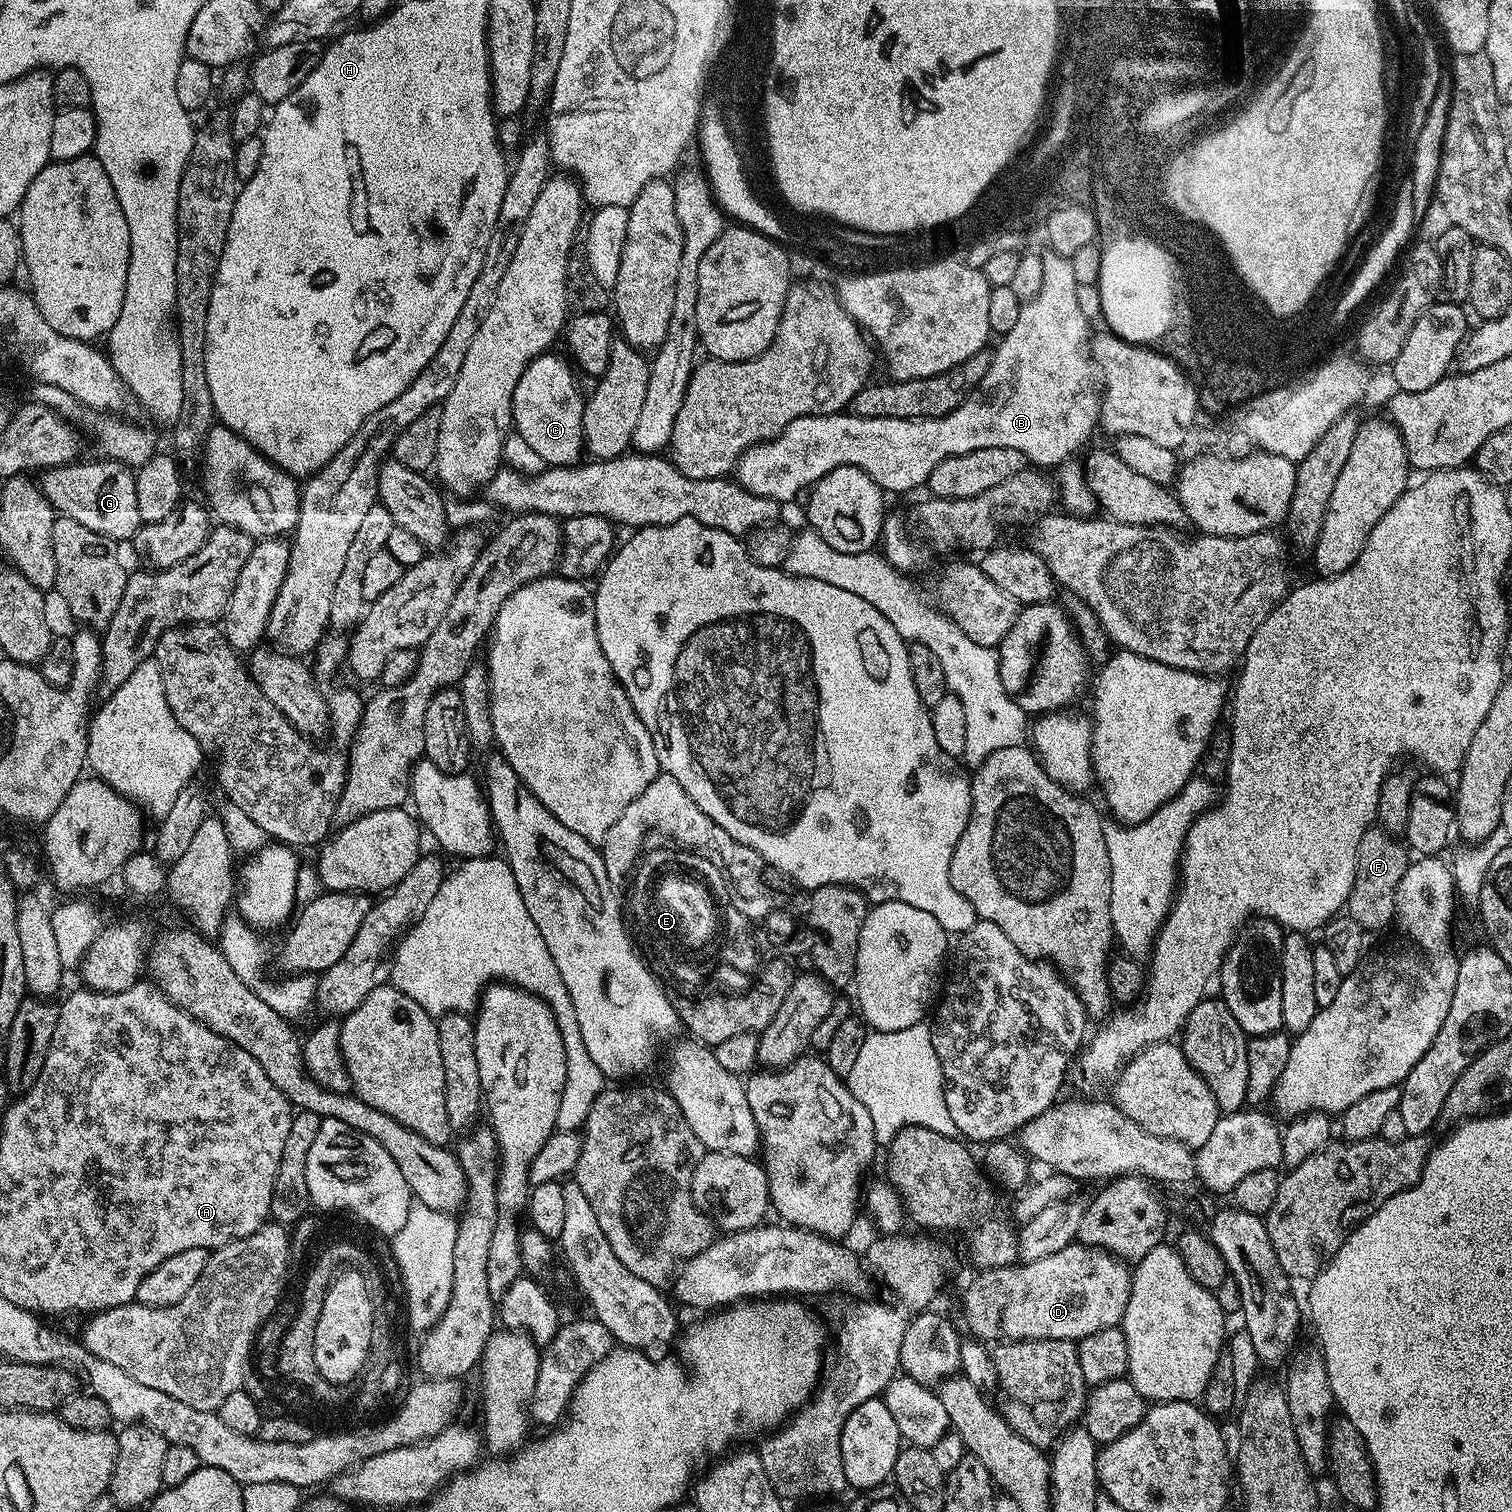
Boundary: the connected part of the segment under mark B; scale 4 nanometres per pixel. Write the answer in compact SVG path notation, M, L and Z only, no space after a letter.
M1048 250L1043 253L1044 261L1042 262L1042 290L1038 290L1038 294L1033 300L1026 300L1021 303L1020 313L1018 314L1018 323L1015 324L1010 331L1004 336L999 337L1000 345L994 348L992 352L992 361L986 370L986 374L982 378L982 382L966 397L962 403L954 409L950 414L945 416L922 416L919 420L903 420L902 418L862 418L851 414L837 414L835 416L803 416L794 422L790 422L784 429L779 432L772 440L764 440L760 444L748 448L740 455L736 461L734 469L735 483L742 485L747 492L752 492L756 496L765 496L777 502L785 502L784 500L792 500L800 491L807 489L809 486L821 480L826 474L830 474L830 470L834 470L838 466L854 466L858 470L862 470L877 484L885 493L891 492L908 492L911 488L927 485L928 476L934 470L934 466L938 466L938 462L942 462L951 456L958 454L970 454L970 450L986 450L986 446L1010 446L1014 450L1018 450L1024 456L1025 461L1031 462L1036 466L1048 466L1044 464L1058 464L1066 459L1071 452L1076 452L1088 440L1088 435L1092 431L1097 431L1098 417L1100 414L1100 397L1098 391L1098 380L1094 375L1094 364L1090 359L1090 322L1082 314L1082 310L1078 307L1078 284L1074 278L1074 269L1069 257L1059 256L1057 252Z

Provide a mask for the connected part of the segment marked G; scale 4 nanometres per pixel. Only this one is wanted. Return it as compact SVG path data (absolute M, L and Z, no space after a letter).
M99 458L89 464L69 463L63 467L53 467L39 477L40 493L50 501L57 513L82 522L86 530L94 530L108 537L109 541L131 541L140 529L138 514L138 490L136 474L129 465L111 458Z

